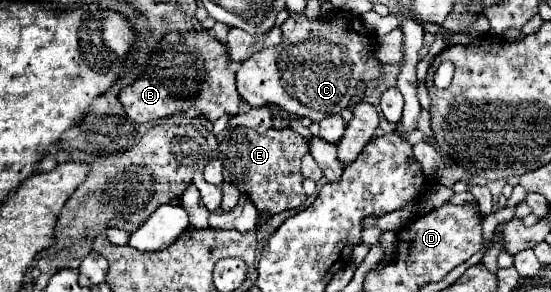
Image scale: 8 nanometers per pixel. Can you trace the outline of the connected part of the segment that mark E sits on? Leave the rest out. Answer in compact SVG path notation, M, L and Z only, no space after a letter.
M248 128L226 130L224 138L220 140L218 152L220 162L224 162L224 180L232 182L238 188L246 188L260 212L278 214L284 210L300 208L306 202L300 162L308 152L308 146L306 140L294 130L270 128L264 134L258 134Z

